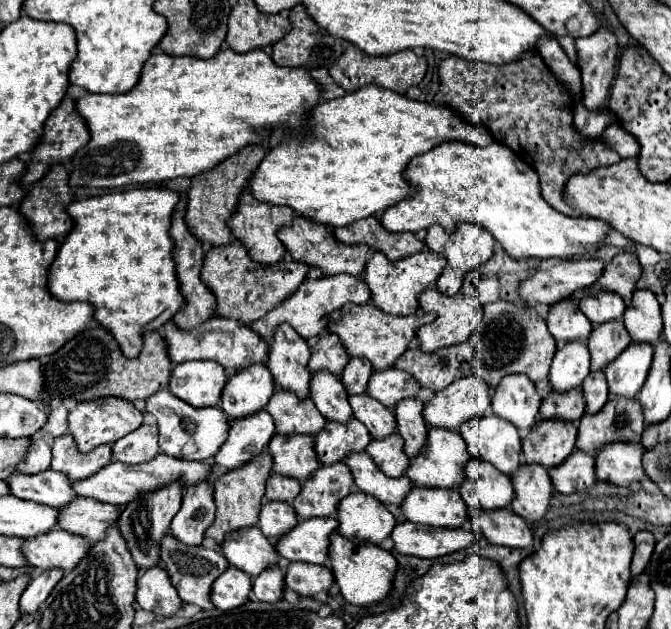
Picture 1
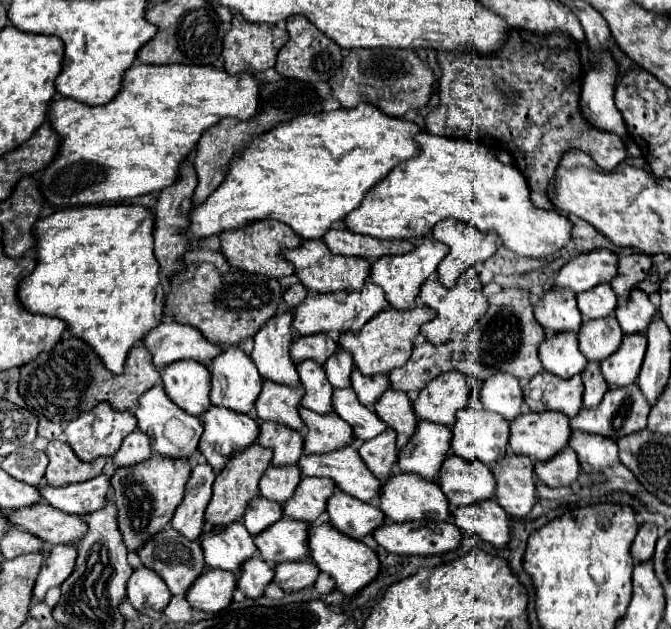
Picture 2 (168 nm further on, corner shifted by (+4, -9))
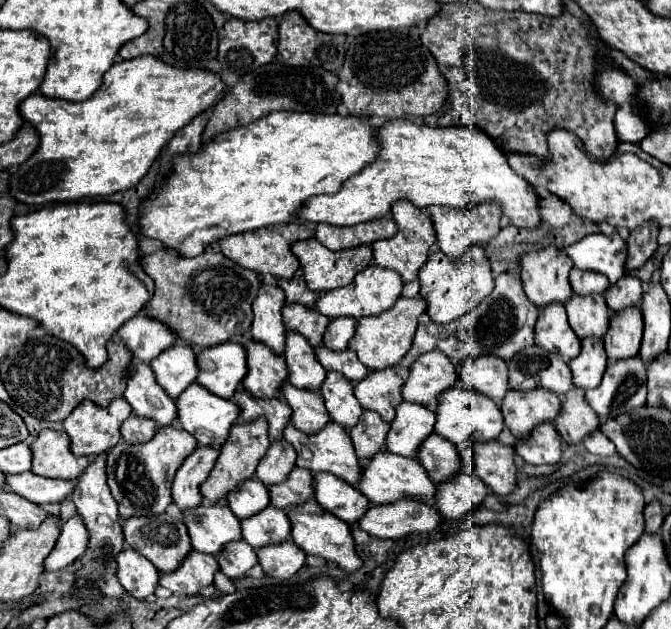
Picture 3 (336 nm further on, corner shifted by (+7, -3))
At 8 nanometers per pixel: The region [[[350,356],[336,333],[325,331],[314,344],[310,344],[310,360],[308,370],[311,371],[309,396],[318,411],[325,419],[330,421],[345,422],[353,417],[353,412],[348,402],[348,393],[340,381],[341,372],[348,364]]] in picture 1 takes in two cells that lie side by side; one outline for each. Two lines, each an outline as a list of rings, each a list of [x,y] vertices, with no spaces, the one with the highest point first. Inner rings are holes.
[[[325,331],[314,344],[310,344],[310,360],[308,370],[311,373],[328,370],[332,375],[340,378],[345,364],[350,356],[336,333]]]
[[[328,370],[311,373],[309,396],[327,420],[345,422],[353,417],[344,385]]]

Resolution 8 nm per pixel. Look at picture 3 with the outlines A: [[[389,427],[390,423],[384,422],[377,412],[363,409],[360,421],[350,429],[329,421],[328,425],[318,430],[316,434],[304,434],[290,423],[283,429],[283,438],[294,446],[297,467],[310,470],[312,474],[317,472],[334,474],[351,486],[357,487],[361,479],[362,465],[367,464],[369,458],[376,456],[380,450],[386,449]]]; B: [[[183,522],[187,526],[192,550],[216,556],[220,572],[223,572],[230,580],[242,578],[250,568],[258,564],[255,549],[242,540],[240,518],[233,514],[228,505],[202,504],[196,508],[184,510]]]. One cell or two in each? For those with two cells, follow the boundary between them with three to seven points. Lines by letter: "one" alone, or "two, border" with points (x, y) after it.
A: two, border (348, 429), (350, 442), (361, 465)
B: two, border (241, 539), (230, 541), (215, 555)

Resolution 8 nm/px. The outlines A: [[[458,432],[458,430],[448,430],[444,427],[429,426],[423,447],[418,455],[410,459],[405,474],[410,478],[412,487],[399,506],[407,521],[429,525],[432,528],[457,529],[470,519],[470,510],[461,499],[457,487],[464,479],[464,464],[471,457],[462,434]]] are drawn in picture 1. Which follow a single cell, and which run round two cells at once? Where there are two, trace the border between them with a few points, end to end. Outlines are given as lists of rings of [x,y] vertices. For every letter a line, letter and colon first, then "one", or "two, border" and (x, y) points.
A: two, border (412, 484), (441, 489), (456, 488)

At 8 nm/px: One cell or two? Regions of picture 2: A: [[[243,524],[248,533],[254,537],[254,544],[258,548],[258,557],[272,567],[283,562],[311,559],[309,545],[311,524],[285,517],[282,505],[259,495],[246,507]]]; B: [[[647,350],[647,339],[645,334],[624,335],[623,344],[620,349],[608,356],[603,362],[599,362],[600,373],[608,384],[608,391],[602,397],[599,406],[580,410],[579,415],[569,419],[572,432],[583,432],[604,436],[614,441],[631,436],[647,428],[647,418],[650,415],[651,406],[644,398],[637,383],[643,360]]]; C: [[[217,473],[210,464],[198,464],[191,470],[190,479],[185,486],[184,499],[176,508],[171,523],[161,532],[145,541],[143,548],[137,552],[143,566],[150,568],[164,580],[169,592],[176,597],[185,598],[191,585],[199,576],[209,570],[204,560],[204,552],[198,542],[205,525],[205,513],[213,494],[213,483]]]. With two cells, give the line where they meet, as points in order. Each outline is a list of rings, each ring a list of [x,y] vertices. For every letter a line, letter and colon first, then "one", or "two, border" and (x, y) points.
A: two, border (284, 516), (269, 527), (254, 537)
B: two, border (636, 383), (622, 386), (608, 389)
C: two, border (171, 524), (175, 531), (188, 539), (197, 541)

